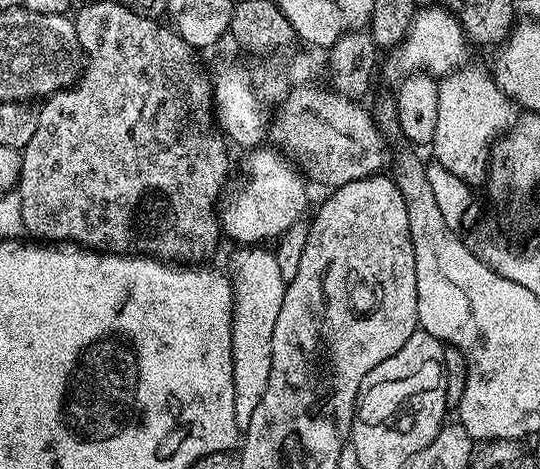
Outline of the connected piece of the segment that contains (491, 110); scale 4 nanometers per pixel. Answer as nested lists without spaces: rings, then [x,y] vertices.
[[[463,65],[441,76],[432,159],[444,165],[448,173],[456,173],[456,177],[465,183],[477,185],[481,179],[483,182],[487,178],[490,148],[499,135],[510,130],[510,124],[516,118],[516,107],[494,83],[494,76],[489,70],[481,71],[470,66]]]

